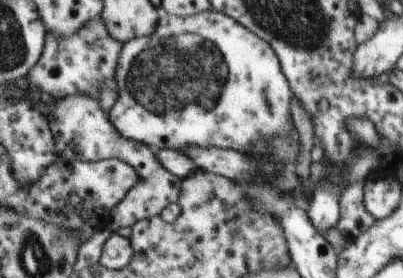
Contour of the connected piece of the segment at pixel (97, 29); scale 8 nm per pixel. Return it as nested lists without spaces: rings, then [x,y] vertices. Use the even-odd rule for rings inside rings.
[[[100,19],[89,20],[80,31],[65,39],[48,33],[45,35],[44,54],[25,80],[43,92],[40,98],[44,100],[70,98],[78,92],[97,99],[104,84],[111,85],[113,82],[122,45],[110,36]]]

